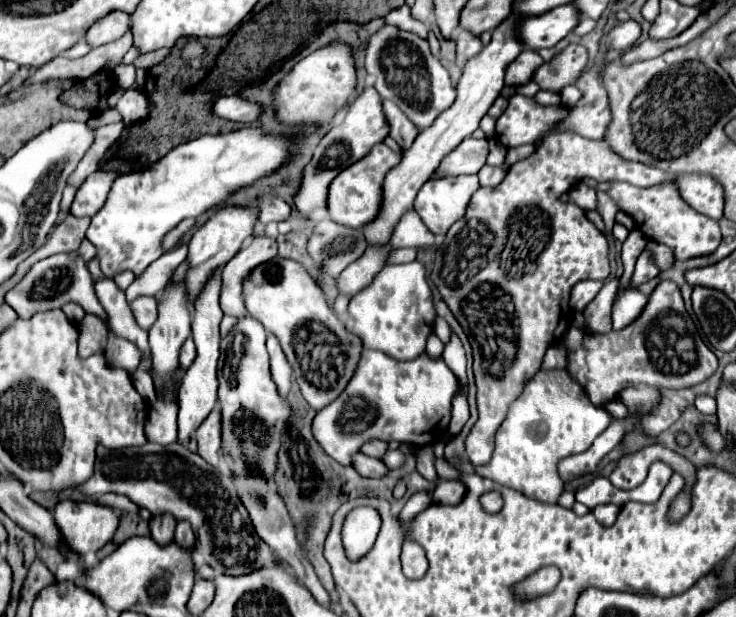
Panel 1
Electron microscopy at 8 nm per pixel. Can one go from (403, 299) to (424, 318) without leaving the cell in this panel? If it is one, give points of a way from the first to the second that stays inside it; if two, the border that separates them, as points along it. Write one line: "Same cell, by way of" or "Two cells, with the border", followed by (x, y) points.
Same cell, by way of (411, 301), (413, 311)

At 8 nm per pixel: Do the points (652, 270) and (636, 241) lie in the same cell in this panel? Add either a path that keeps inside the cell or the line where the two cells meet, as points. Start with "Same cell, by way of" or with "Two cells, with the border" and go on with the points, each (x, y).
Two cells, with the border (628, 285), (629, 279), (632, 279), (634, 275), (638, 256), (646, 249)

